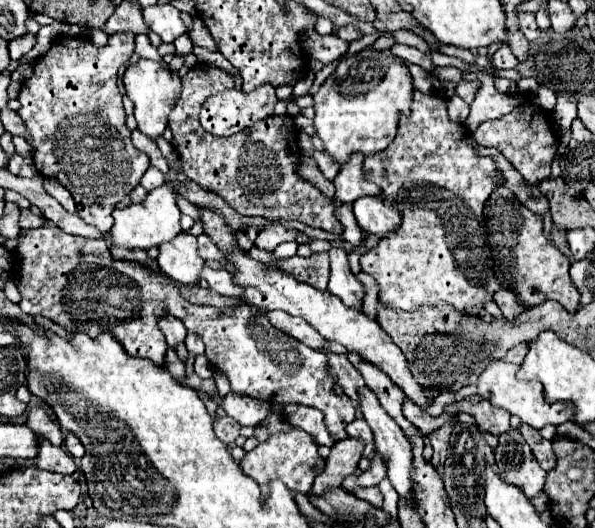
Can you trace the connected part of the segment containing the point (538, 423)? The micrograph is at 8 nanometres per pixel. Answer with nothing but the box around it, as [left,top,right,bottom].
[428,360,574,430]

